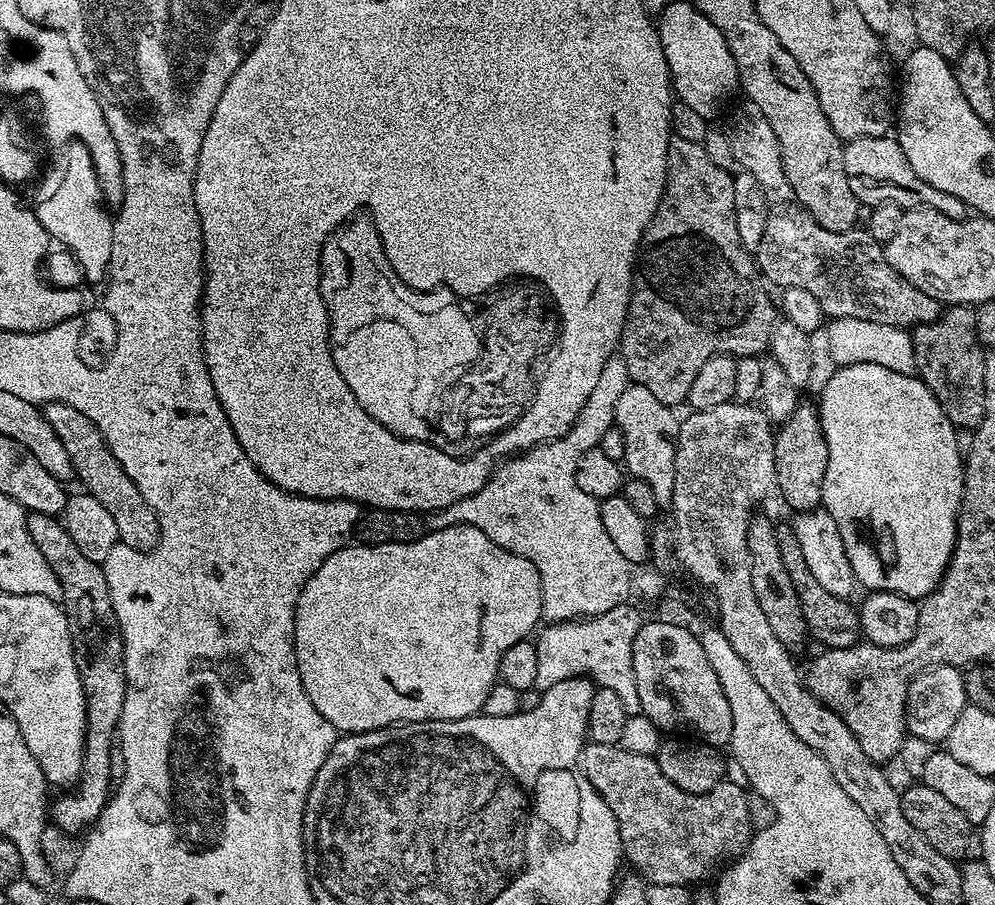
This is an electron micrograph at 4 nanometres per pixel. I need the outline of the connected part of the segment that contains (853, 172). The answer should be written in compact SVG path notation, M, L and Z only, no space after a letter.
M875 136L874 138L854 138L844 144L844 165L846 178L850 182L850 190L854 190L857 200L870 205L894 202L908 208L933 208L946 218L963 220L970 210L954 194L942 194L942 190L934 190L930 182L922 182L914 170L910 170L910 162L906 162L906 154L902 154L902 146L891 136Z

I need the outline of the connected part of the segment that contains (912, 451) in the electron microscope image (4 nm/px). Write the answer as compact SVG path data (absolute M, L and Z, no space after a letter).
M846 364L835 369L836 373L824 384L820 392L820 425L828 447L828 461L824 475L824 489L820 495L822 507L828 511L830 518L838 522L838 534L842 534L842 546L846 546L846 558L850 558L850 566L856 575L857 585L874 592L893 592L899 596L908 596L919 601L929 596L940 584L944 571L948 568L948 559L956 547L956 516L960 513L960 503L964 497L964 465L962 444L956 441L958 429L946 418L942 406L930 394L930 390L915 375L898 374L894 370L886 370L886 366L873 364Z

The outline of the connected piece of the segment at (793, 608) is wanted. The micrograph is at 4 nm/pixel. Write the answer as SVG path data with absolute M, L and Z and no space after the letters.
M753 515L750 526L746 530L746 550L750 554L750 586L754 586L754 598L758 598L758 606L762 606L762 614L766 614L766 622L774 629L774 634L783 644L795 646L806 640L804 615L798 602L798 594L794 590L794 582L790 582L790 574L786 574L786 565L782 563L782 550L778 550L777 525L772 524L768 516Z

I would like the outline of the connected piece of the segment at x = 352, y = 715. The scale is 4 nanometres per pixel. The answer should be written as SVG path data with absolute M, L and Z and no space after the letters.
M455 524L437 532L429 531L421 540L409 544L365 544L352 542L339 548L302 586L302 594L296 603L296 665L302 678L302 686L314 702L318 714L329 720L340 734L373 732L390 728L393 724L413 724L423 720L457 720L477 715L488 700L492 687L497 687L502 654L514 646L514 642L529 639L537 631L536 623L542 620L542 582L534 562L526 562L510 550L502 550L482 530L469 524Z

